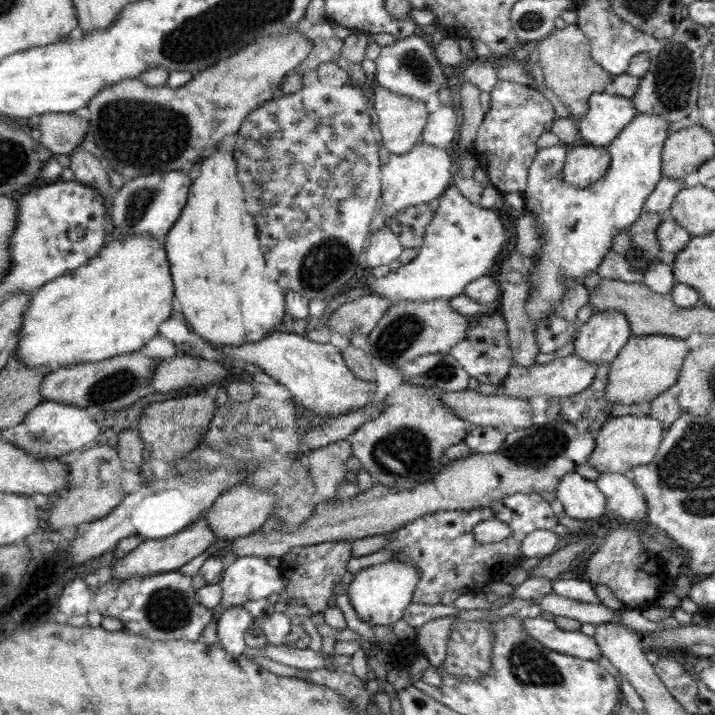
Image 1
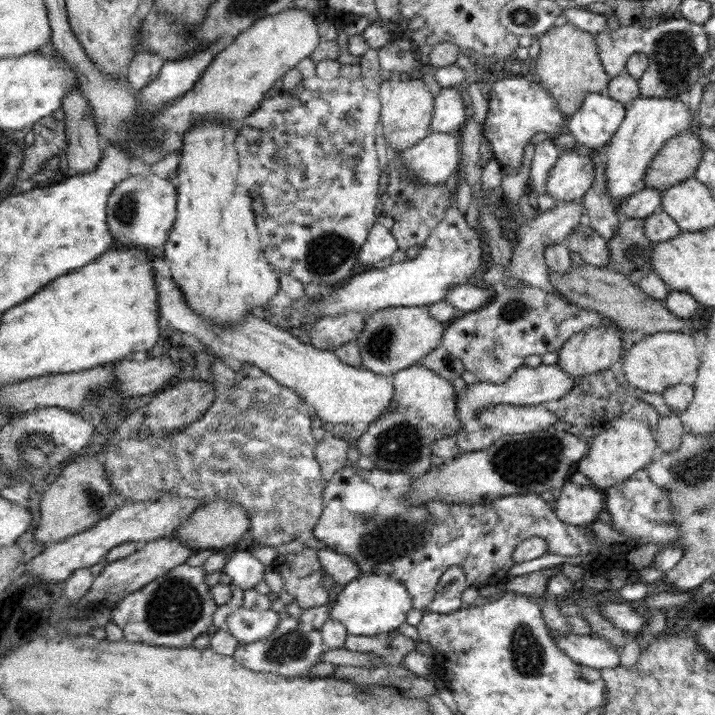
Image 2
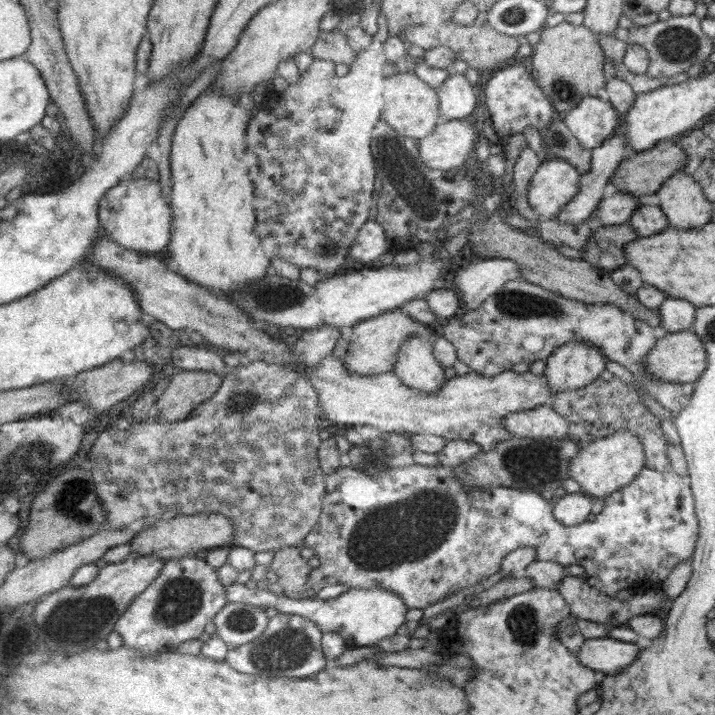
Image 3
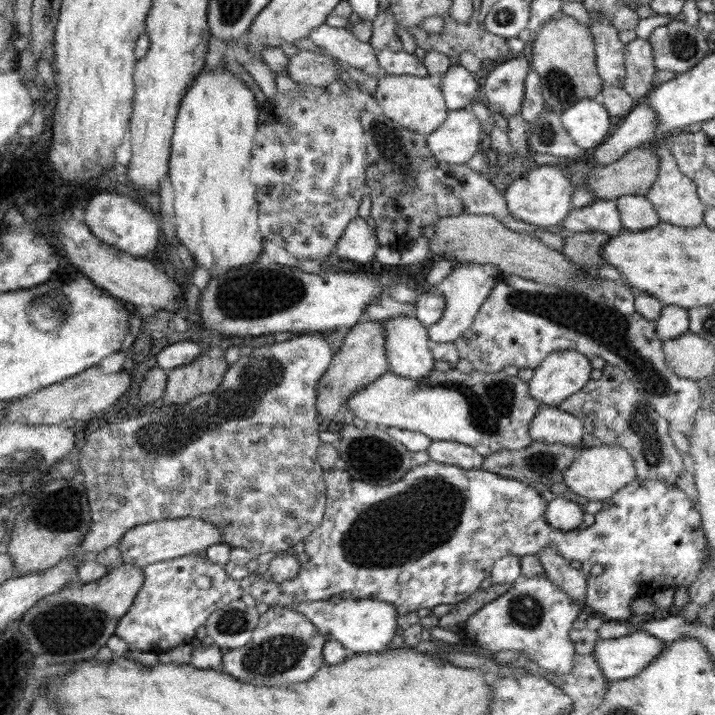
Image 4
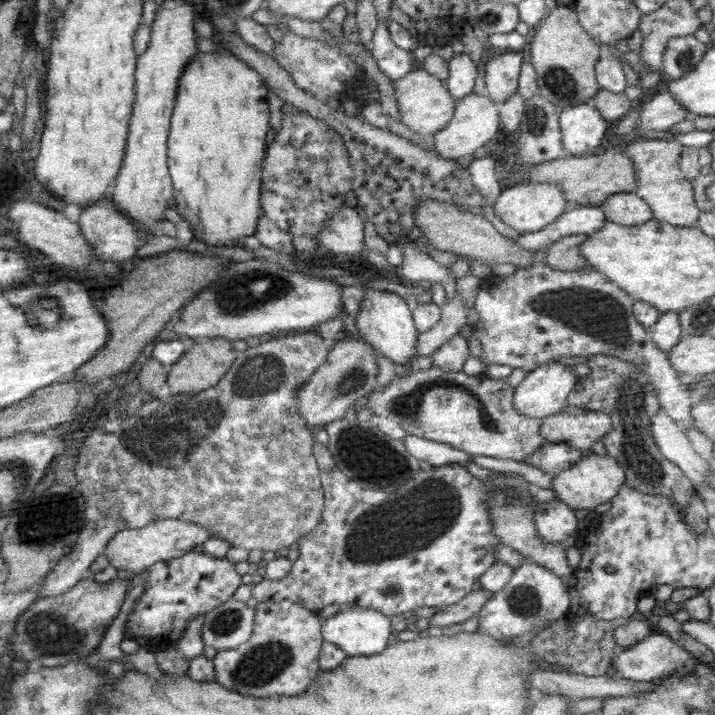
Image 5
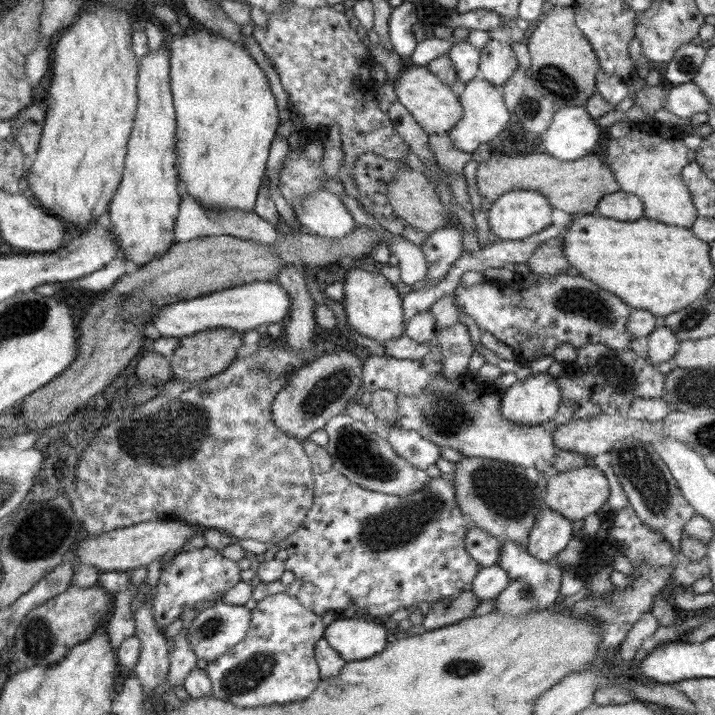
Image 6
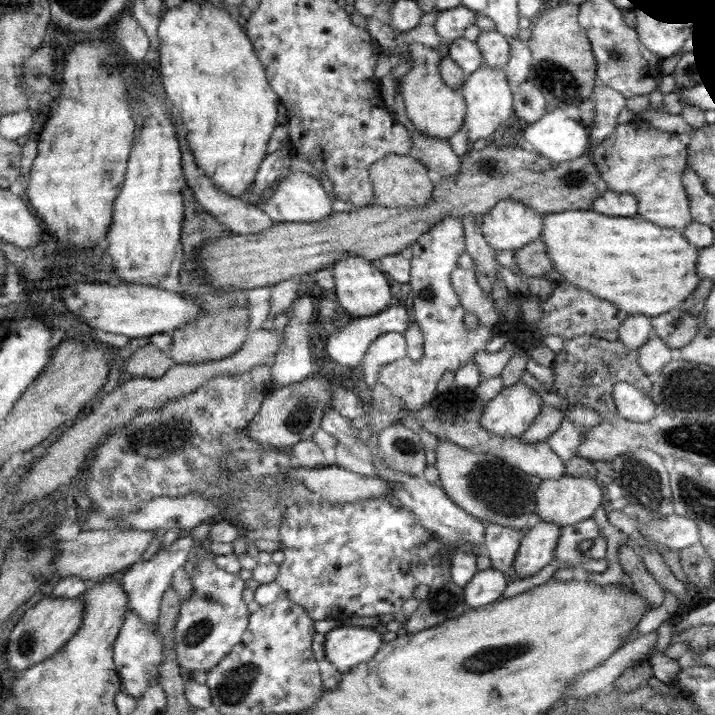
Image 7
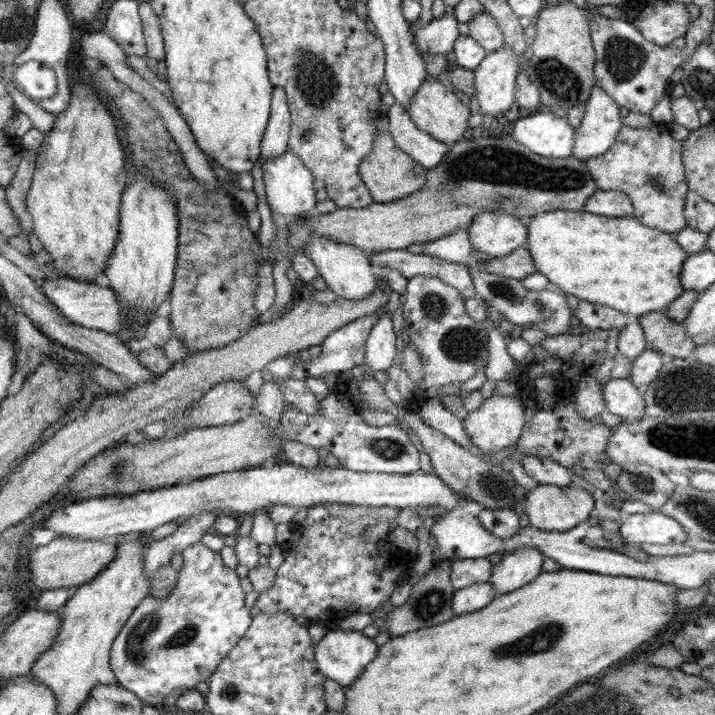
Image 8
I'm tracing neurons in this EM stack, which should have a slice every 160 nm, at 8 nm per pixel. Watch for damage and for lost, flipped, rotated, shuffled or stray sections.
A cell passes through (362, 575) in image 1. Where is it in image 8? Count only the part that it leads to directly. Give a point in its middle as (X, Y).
(342, 656)

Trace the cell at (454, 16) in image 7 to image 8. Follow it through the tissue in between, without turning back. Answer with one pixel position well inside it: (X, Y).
(436, 38)

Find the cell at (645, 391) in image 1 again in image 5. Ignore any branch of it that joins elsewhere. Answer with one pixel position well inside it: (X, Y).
(706, 356)

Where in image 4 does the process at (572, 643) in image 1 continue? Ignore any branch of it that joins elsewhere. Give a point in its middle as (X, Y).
(619, 659)

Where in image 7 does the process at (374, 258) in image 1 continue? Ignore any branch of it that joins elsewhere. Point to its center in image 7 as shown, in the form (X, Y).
(299, 199)

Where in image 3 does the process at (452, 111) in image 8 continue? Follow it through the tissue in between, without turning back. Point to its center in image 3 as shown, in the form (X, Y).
(411, 109)

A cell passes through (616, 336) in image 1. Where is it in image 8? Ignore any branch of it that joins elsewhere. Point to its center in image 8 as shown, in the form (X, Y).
(497, 424)

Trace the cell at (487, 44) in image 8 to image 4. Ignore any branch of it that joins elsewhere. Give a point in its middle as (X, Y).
(504, 86)

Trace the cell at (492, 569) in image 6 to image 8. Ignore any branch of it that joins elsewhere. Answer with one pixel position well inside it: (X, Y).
(476, 597)

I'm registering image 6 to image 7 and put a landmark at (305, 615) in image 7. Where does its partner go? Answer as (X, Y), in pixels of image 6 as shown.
(305, 615)

